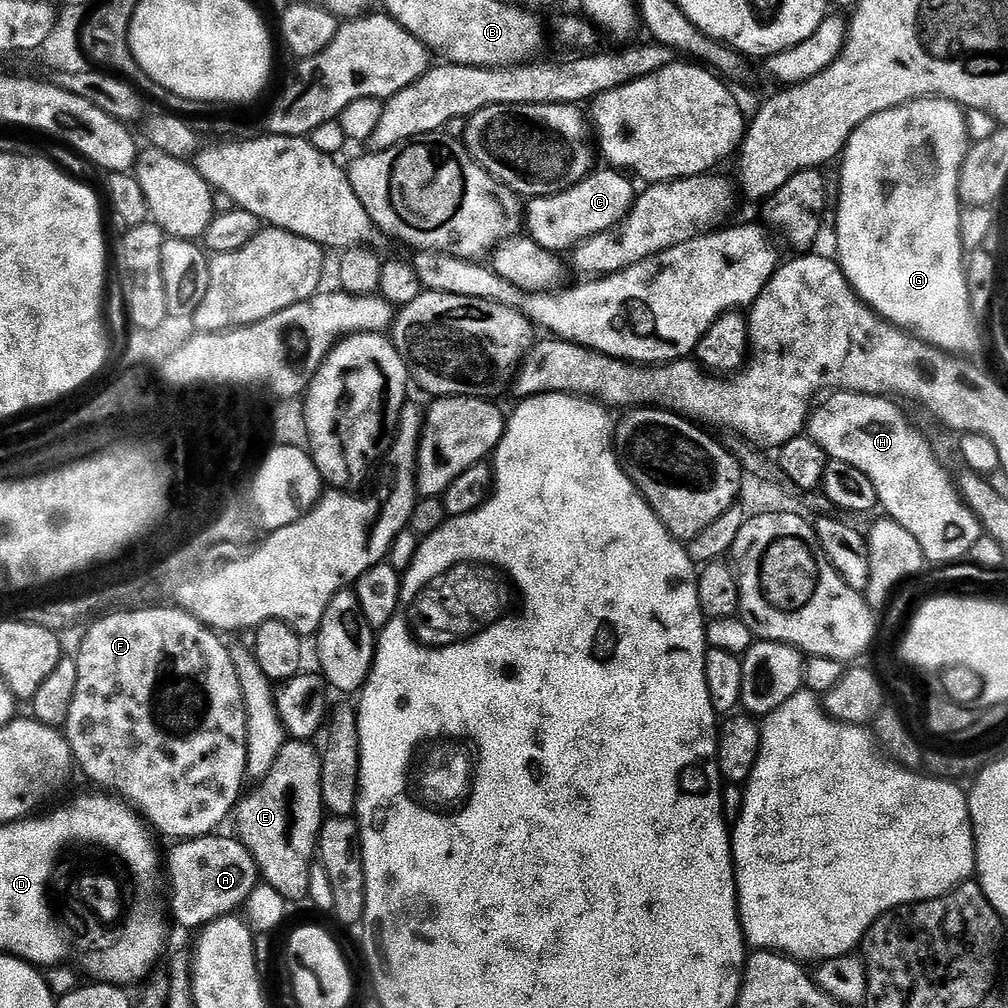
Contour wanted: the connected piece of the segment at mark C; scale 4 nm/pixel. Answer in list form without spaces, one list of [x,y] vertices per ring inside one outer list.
[[[593,170],[573,188],[567,188],[566,191],[553,196],[538,196],[529,199],[527,201],[527,235],[547,252],[561,254],[560,252],[564,251],[567,253],[580,241],[619,224],[627,216],[634,203],[634,191],[632,192],[631,184],[633,181],[623,171],[607,171]]]

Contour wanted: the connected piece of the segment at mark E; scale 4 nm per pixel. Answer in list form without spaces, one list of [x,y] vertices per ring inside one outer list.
[[[285,739],[274,766],[234,809],[235,835],[250,850],[263,883],[274,886],[288,902],[307,897],[320,834],[326,828],[322,796],[324,758],[321,749],[314,745],[307,740]]]

